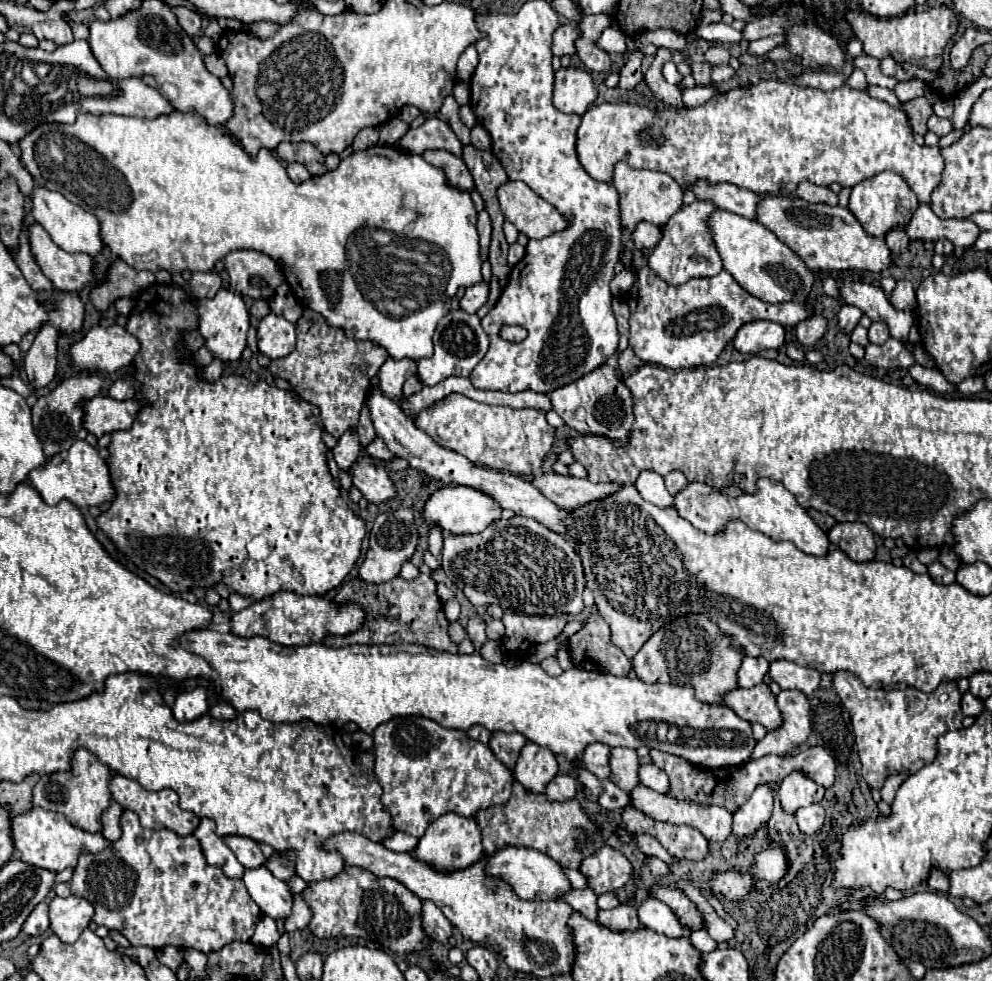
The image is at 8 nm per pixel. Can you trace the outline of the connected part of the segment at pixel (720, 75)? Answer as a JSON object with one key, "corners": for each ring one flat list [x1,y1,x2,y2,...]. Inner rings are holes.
{"corners":[[714,66,712,68,712,80,714,82,726,82,734,76,734,70,730,66]]}

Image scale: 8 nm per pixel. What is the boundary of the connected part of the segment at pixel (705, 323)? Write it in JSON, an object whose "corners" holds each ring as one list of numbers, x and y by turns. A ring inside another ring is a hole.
{"corners":[[642,266,626,302,630,306,630,346,636,356,674,370,712,364,746,322,772,320,782,326,796,326,812,314,812,306,804,302,768,304,748,294,726,270,712,278,692,278,682,286,666,286,650,274,648,266]]}

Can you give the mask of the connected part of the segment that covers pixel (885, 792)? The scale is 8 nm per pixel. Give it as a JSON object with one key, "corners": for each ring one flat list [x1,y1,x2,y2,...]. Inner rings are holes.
{"corners":[[892,774,892,776,884,782,884,786,882,786,882,790,880,790,884,802,888,802,888,804,894,802,896,790,898,790,898,786,904,782,904,778,906,778,906,774]]}

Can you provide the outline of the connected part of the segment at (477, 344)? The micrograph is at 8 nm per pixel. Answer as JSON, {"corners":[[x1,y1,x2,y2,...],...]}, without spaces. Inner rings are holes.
{"corners":[[454,310,438,322,434,332,434,354,418,360,418,376,426,386,434,386,448,376,470,376,474,366,484,358,486,350,488,336,480,326,480,318,476,314,466,314,464,310]]}

